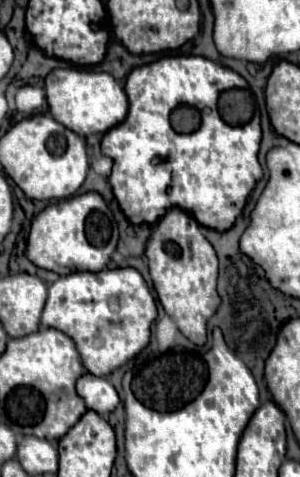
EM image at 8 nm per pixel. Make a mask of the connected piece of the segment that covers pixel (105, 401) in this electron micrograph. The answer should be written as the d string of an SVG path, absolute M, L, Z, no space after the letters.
M89 372L83 374L77 380L77 394L87 402L89 410L99 412L101 416L109 416L117 404L119 404L119 394L117 390L111 386L111 382L107 378L99 378L99 376L91 376Z

